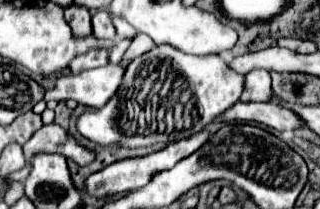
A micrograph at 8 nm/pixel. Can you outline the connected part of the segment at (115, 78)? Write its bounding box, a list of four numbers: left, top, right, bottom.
[45,65,125,107]

